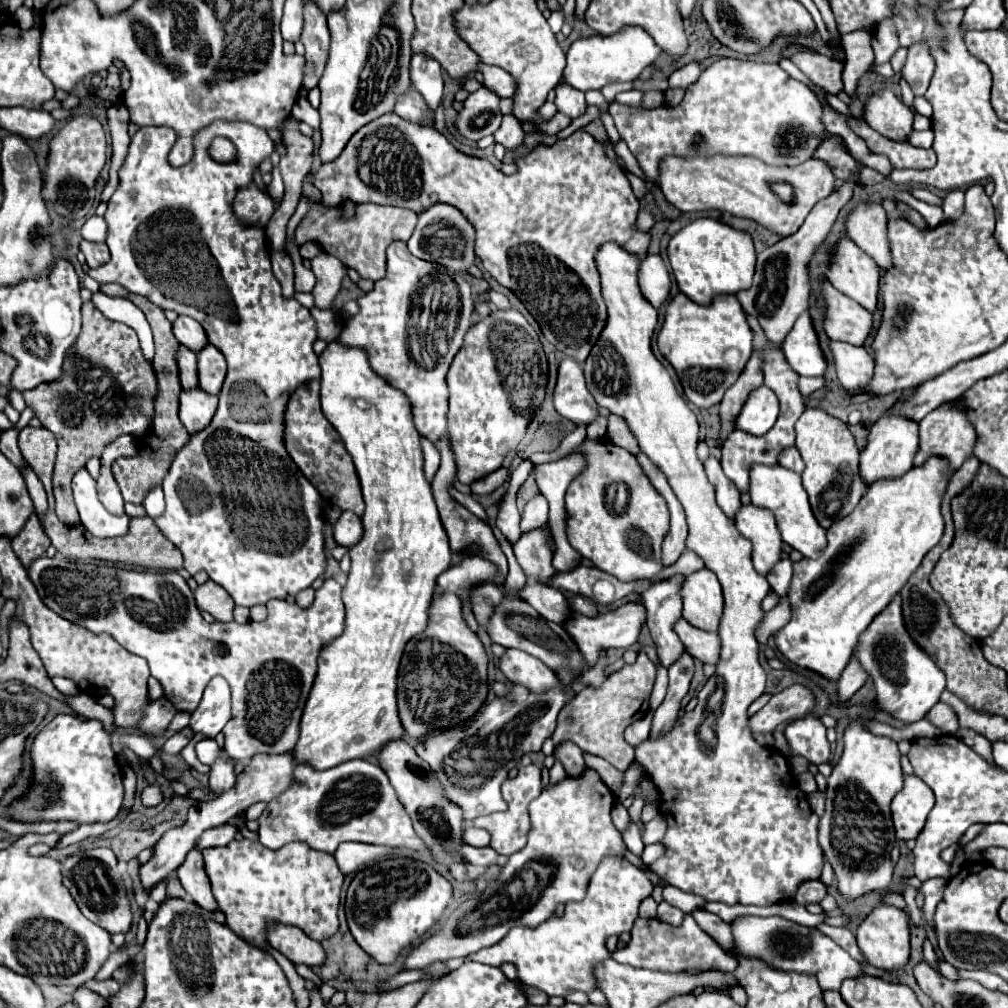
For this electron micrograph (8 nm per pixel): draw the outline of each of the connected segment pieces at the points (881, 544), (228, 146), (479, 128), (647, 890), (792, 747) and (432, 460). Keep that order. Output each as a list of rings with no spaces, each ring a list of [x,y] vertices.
[[[929,458],[925,466],[913,468],[897,480],[875,482],[857,508],[827,530],[827,546],[815,558],[793,562],[793,580],[787,594],[791,602],[791,620],[775,634],[777,650],[789,662],[821,674],[829,682],[839,680],[853,654],[853,646],[859,642],[859,634],[871,624],[875,614],[881,614],[921,564],[923,556],[941,540],[941,496],[945,494],[949,478],[947,460]]]
[[[215,138],[215,140],[211,142],[209,154],[211,154],[211,158],[215,158],[217,162],[235,162],[235,158],[237,158],[235,146],[233,146],[229,140],[225,140],[225,138]]]
[[[479,88],[469,94],[463,102],[463,110],[457,114],[453,126],[457,132],[473,142],[479,142],[483,136],[493,134],[501,124],[499,98],[487,88]]]
[[[607,856],[607,858],[603,858],[603,862],[595,870],[595,874],[591,876],[585,898],[581,902],[569,902],[565,906],[563,916],[551,916],[547,922],[543,922],[543,926],[535,926],[531,930],[515,928],[499,944],[471,954],[469,960],[487,964],[487,966],[501,966],[501,964],[509,962],[517,968],[517,978],[523,984],[535,986],[535,988],[547,992],[549,996],[563,996],[567,990],[581,990],[581,992],[595,990],[597,986],[595,986],[595,978],[593,978],[593,964],[597,964],[605,958],[611,958],[611,952],[605,948],[605,940],[611,934],[619,936],[633,928],[633,922],[639,918],[639,906],[645,898],[651,896],[651,892],[653,892],[653,884],[647,880],[643,870],[639,870],[637,866],[633,866],[631,862],[627,862],[621,856]]]
[[[807,714],[793,720],[785,728],[789,742],[789,756],[803,756],[811,764],[823,764],[829,760],[829,740],[821,718]]]
[[[421,438],[421,446],[423,446],[423,456],[425,456],[425,464],[423,464],[425,478],[433,482],[433,474],[437,474],[439,470],[439,452],[427,438]]]

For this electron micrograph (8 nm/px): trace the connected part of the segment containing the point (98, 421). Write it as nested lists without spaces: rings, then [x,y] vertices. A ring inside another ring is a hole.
[[[91,300],[83,302],[83,328],[75,346],[67,350],[61,378],[23,392],[25,404],[35,412],[43,428],[51,430],[57,438],[59,452],[53,472],[53,496],[61,522],[69,526],[79,524],[71,494],[73,474],[83,468],[91,456],[101,456],[113,438],[121,434],[143,436],[151,428],[155,392],[157,378],[153,366],[141,354],[135,330],[121,322],[107,320]]]

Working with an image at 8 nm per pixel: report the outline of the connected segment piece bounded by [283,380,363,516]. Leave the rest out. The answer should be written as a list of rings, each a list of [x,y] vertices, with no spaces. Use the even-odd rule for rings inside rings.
[[[319,380],[305,382],[291,394],[287,402],[287,410],[285,410],[283,442],[287,446],[287,454],[305,474],[305,478],[319,490],[323,500],[339,506],[341,510],[351,510],[357,516],[363,514],[363,496],[359,490],[359,478],[357,478],[353,460],[349,452],[345,450],[339,434],[321,412]]]

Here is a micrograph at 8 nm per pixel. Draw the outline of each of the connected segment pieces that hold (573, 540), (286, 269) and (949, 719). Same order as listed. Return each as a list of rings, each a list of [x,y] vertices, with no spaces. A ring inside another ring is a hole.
[[[585,438],[569,454],[581,452],[587,458],[587,466],[581,474],[573,478],[565,494],[567,510],[567,540],[569,544],[587,560],[591,560],[599,570],[617,576],[619,580],[639,580],[657,576],[663,570],[661,564],[661,544],[669,530],[669,510],[663,496],[651,486],[649,478],[643,474],[639,462],[623,448],[609,440]]]
[[[271,252],[271,262],[273,262],[273,274],[283,286],[283,296],[293,298],[295,288],[293,288],[293,278],[295,278],[295,268],[293,260],[285,252]]]
[[[937,702],[931,712],[927,714],[927,720],[935,726],[939,726],[943,732],[947,734],[955,734],[957,728],[959,728],[959,722],[957,722],[957,714],[953,712],[953,708],[949,704],[943,704],[943,702]]]

